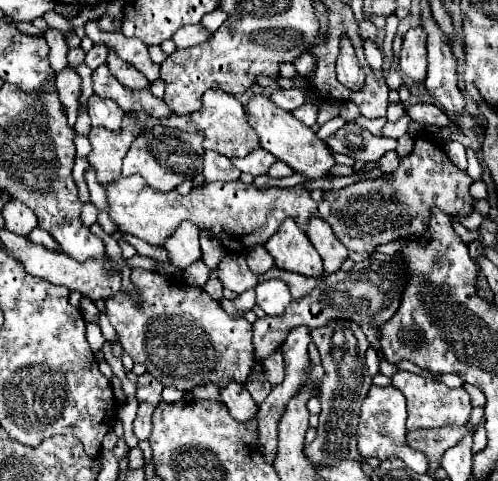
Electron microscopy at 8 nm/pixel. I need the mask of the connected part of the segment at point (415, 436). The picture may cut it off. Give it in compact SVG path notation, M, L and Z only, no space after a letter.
M445 427L445 429L435 429L435 431L409 431L409 445L413 445L413 449L423 451L427 455L429 461L441 463L441 455L453 447L457 443L459 437L463 437L465 433L475 433L473 429L465 427Z

